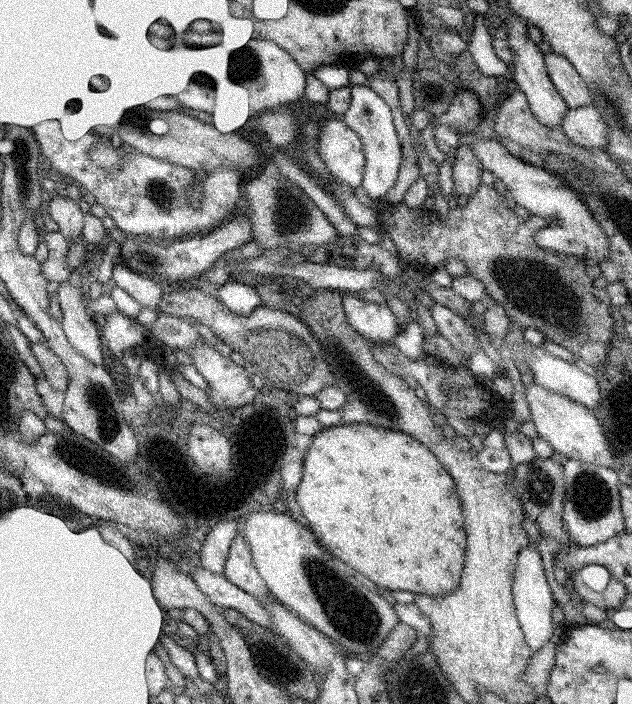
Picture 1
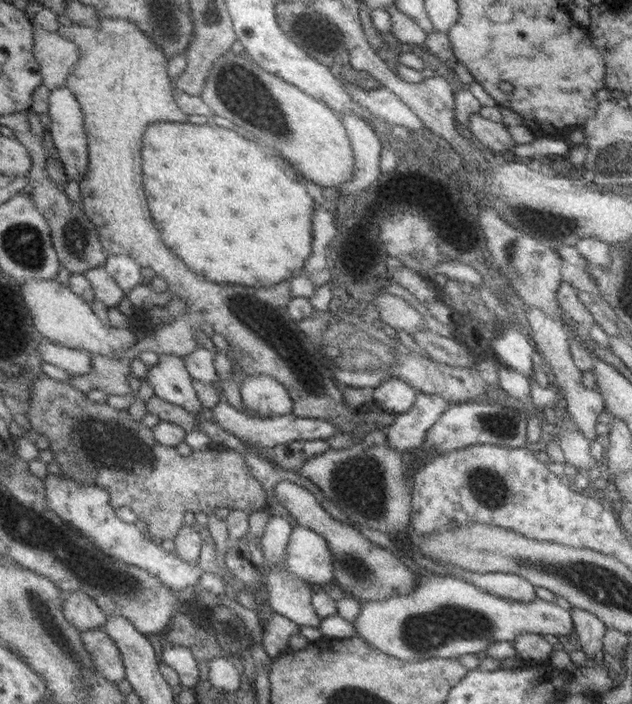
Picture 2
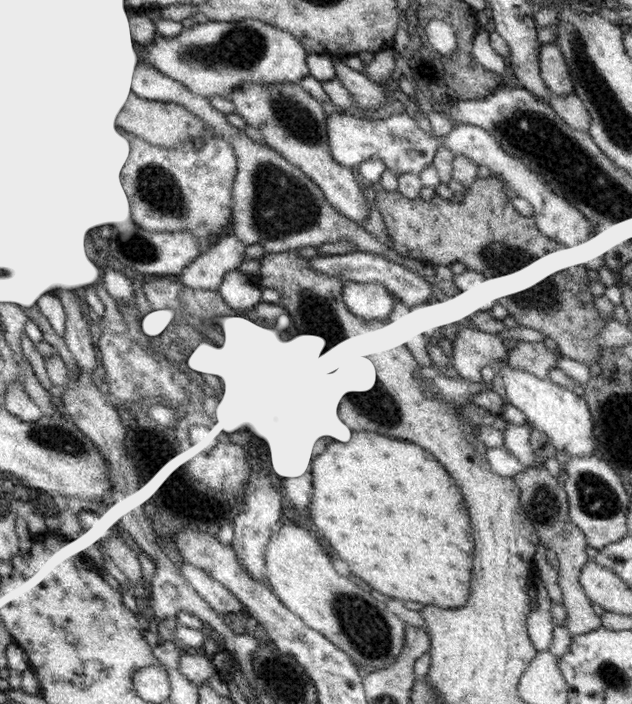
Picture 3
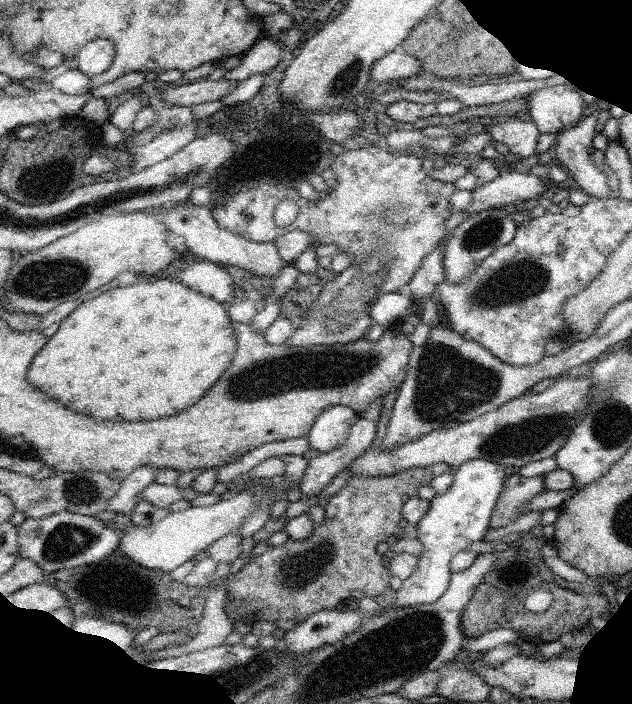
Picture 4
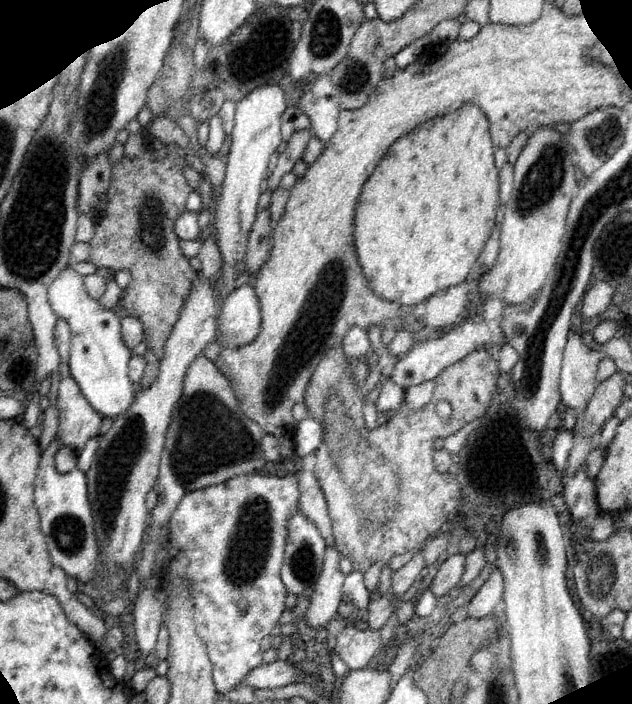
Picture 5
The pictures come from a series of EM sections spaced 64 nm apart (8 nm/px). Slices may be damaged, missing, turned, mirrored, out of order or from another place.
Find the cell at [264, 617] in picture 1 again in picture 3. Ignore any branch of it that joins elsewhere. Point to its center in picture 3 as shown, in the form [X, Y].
[219, 599]

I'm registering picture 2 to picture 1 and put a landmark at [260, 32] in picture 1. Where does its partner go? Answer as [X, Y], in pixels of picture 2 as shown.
[411, 663]

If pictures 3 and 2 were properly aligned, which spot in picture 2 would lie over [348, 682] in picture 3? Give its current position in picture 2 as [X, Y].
[250, 36]

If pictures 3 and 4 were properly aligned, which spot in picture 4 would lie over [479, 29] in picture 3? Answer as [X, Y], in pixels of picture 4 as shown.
[529, 639]

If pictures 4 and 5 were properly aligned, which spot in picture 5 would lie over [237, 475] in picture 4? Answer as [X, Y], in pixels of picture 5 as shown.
[269, 214]

